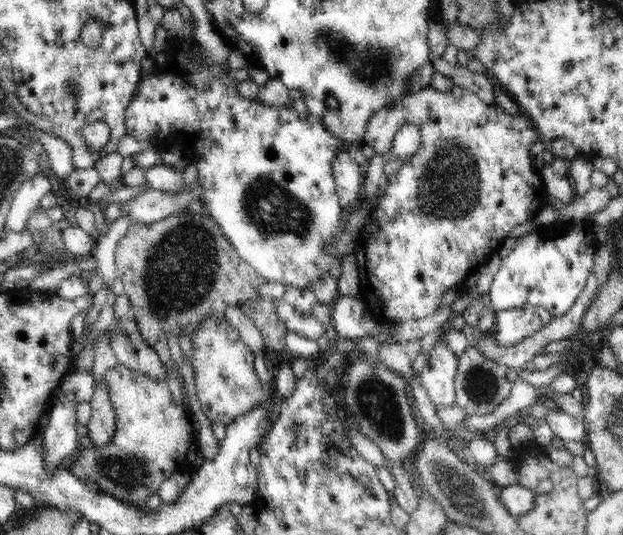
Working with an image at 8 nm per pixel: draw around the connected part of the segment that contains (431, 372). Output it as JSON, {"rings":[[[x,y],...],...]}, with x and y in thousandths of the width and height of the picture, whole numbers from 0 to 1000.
{"rings":[[[705,632],[685,656],[684,679],[669,708],[698,761],[732,759],[729,703],[737,669],[722,654],[719,634]]]}

